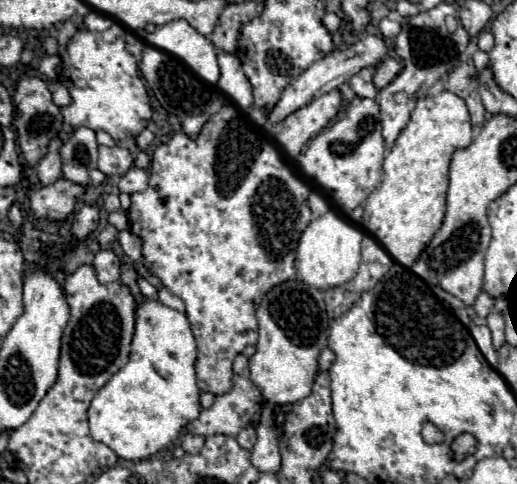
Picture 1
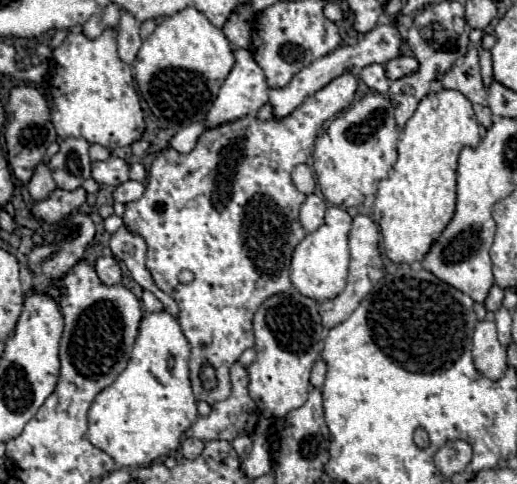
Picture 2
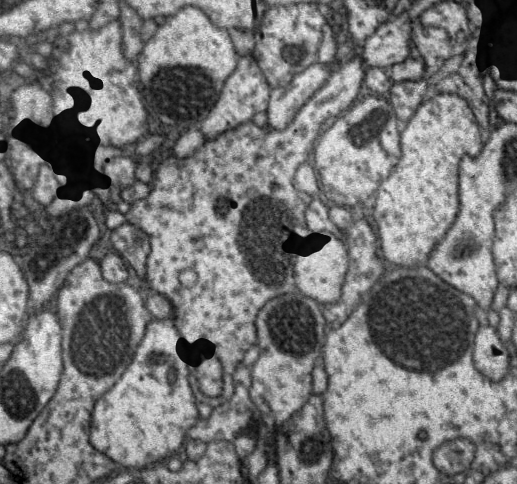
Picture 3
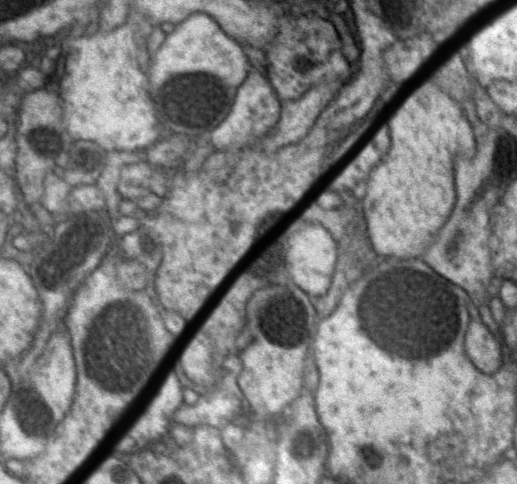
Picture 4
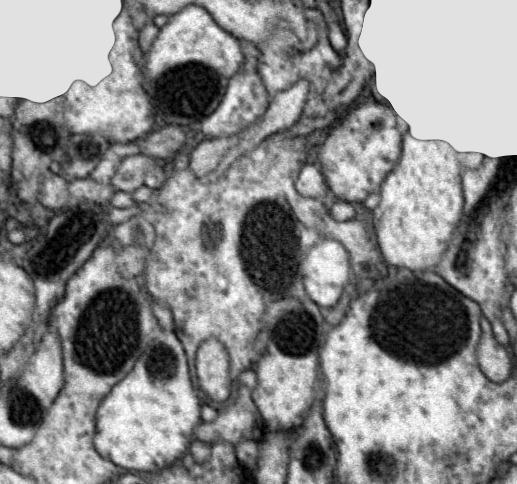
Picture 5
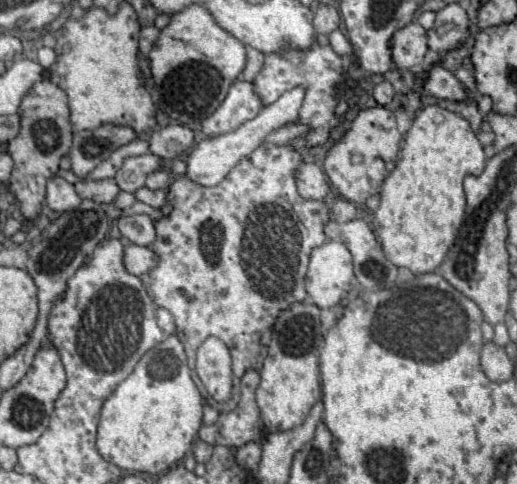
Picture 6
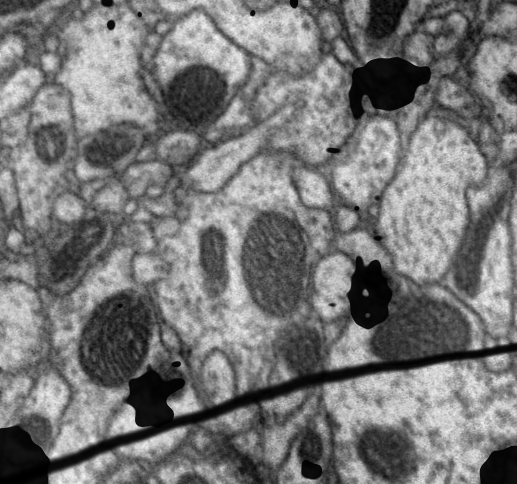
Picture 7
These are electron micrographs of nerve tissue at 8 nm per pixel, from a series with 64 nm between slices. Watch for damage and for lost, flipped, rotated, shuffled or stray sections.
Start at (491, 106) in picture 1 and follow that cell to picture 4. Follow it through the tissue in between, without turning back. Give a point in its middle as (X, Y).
(510, 97)

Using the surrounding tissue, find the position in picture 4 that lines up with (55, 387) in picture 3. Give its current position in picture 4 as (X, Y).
(68, 400)

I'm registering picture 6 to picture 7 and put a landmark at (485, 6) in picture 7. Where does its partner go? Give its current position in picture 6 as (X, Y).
(483, 0)

